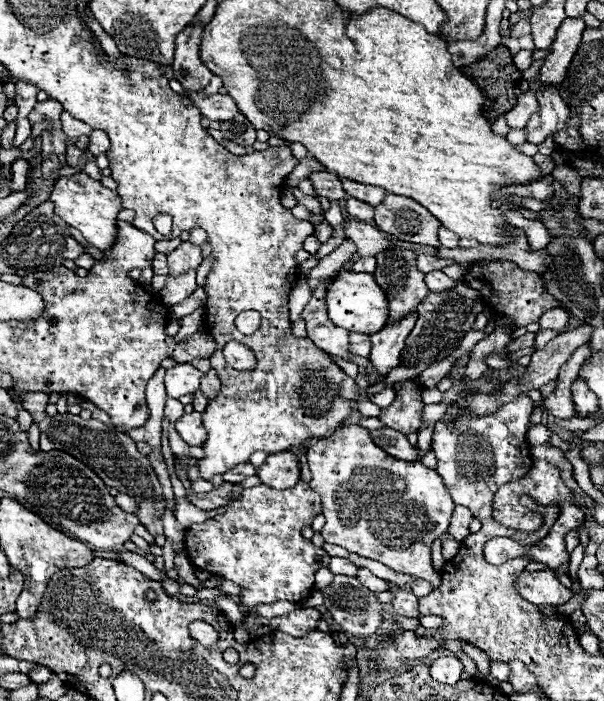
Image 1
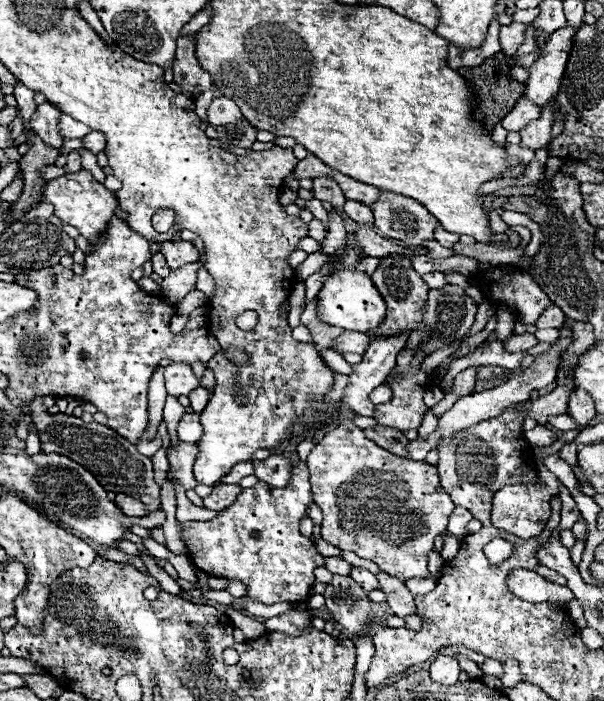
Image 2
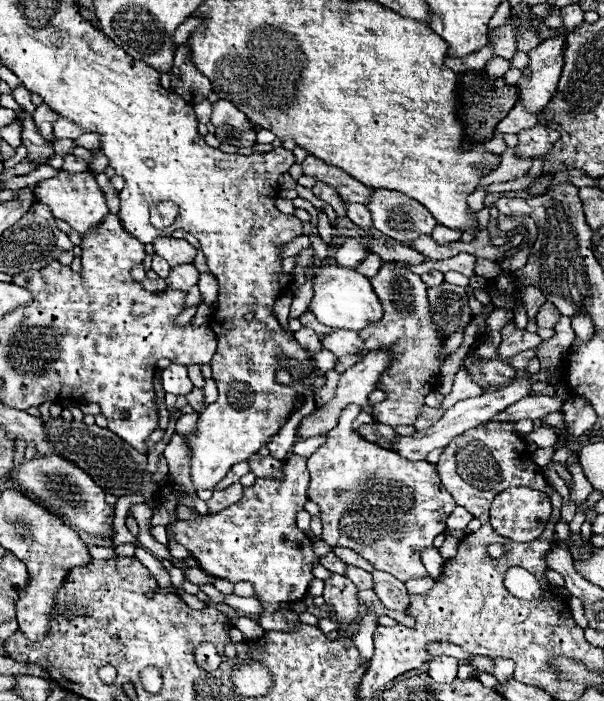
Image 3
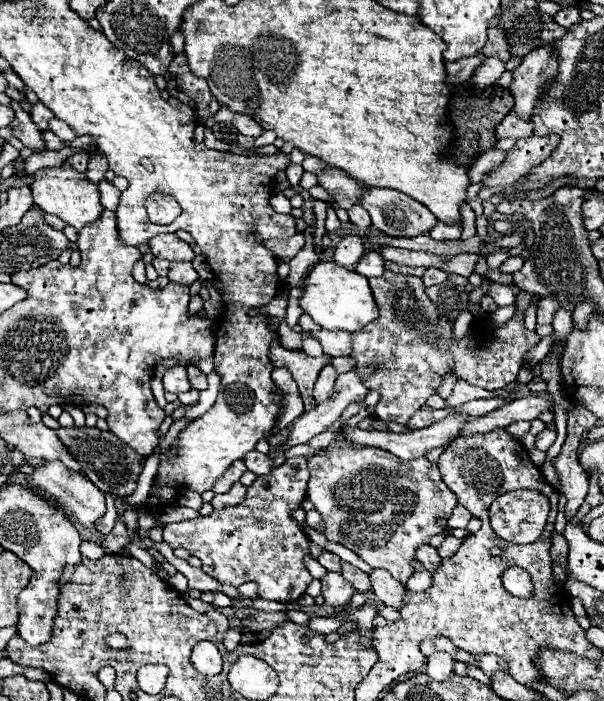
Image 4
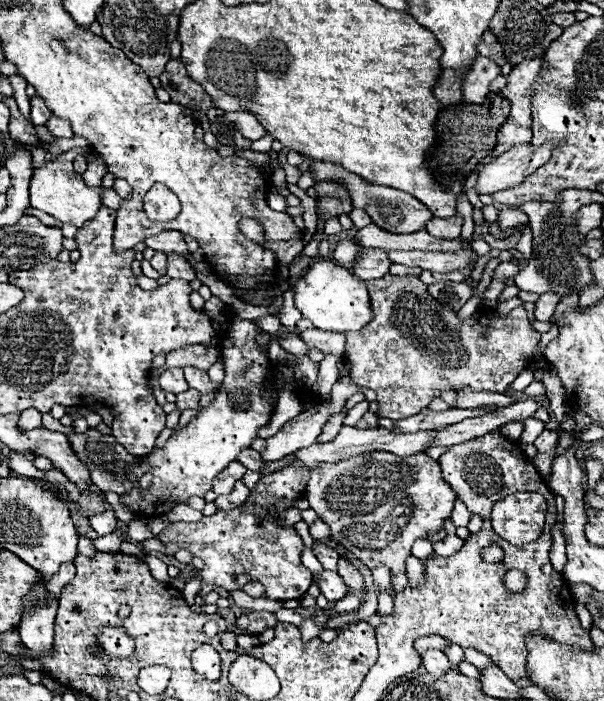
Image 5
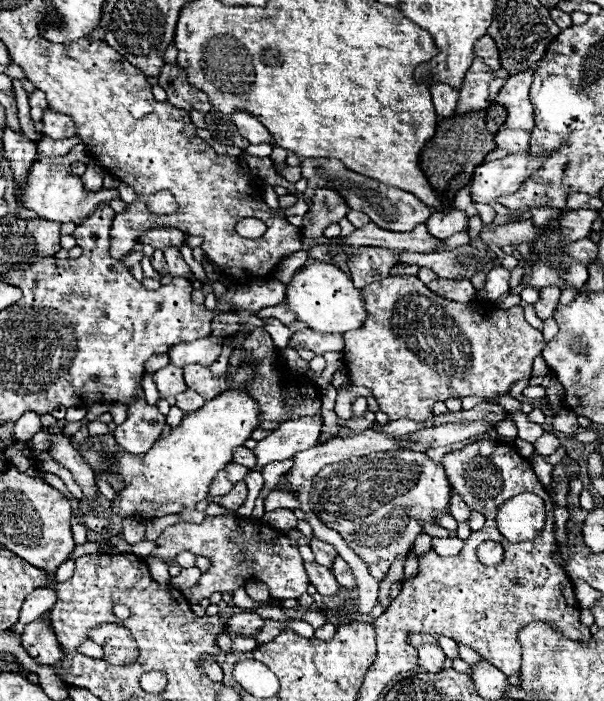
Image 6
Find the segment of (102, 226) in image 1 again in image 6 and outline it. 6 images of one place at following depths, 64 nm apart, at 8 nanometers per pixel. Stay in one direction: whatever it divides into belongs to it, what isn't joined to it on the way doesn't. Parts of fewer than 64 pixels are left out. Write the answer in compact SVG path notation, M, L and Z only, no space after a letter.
M74 150L70 154L58 156L58 158L38 158L28 174L28 184L26 184L26 190L22 196L24 208L38 212L42 218L52 220L52 222L82 224L82 220L86 220L100 202L106 202L106 200L112 200L118 196L116 190L108 190L108 192L106 190L98 190L98 192L86 190L80 176L74 176L70 172L70 164L74 162L74 158L78 158L78 154Z

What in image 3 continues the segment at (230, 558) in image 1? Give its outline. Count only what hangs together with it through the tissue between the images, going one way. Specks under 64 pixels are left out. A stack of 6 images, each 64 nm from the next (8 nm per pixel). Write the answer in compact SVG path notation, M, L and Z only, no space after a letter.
M292 456L286 460L286 482L262 482L256 480L252 488L246 488L240 502L194 520L178 520L170 526L176 542L186 546L190 554L198 560L200 568L210 576L230 580L230 582L250 582L254 586L254 596L262 602L296 602L302 600L312 582L312 566L320 562L320 556L312 550L312 540L296 528L296 514L304 510L308 502L308 470L306 458Z

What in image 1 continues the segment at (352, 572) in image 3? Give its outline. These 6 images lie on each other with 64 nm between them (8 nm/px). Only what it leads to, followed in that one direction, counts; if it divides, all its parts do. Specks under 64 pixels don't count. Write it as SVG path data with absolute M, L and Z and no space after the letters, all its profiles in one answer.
M360 568L358 570L358 576L356 576L368 590L372 590L372 592L386 592L390 586L388 586L388 580L382 580L382 578L378 578L378 576L374 576L370 570L366 570L366 568Z

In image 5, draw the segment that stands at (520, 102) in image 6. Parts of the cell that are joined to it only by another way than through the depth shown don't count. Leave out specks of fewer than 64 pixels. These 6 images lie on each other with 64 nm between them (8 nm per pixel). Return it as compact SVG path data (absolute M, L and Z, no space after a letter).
M536 56L528 62L520 62L518 66L512 68L508 74L508 84L500 90L504 98L512 102L510 108L510 118L518 122L520 126L530 126L532 124L532 114L530 114L530 100L532 100L532 84L542 70L542 56Z

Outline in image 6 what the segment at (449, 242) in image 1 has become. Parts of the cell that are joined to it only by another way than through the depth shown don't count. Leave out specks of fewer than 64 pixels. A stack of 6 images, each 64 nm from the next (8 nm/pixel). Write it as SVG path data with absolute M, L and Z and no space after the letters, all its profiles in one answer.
M452 208L450 214L432 214L428 220L426 220L426 228L428 232L434 236L434 238L440 238L440 240L446 240L450 238L452 234L456 232L462 232L466 230L466 224L468 224L468 218L464 212Z

